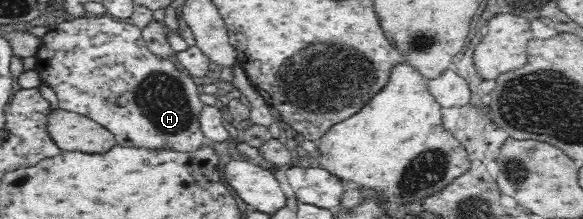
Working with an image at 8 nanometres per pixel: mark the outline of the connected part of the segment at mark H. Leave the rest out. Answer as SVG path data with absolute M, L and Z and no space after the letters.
M91 16L77 18L75 20L65 20L61 24L57 24L53 30L48 30L40 42L38 53L36 54L35 69L41 77L41 82L44 85L50 86L58 98L58 106L62 109L69 110L77 114L83 114L101 123L105 128L109 129L114 134L116 141L121 146L147 146L147 147L165 147L165 149L173 149L176 151L192 151L199 148L204 142L207 141L206 136L200 127L199 116L203 108L203 102L199 95L201 93L201 82L193 78L187 73L179 64L170 57L159 57L153 51L149 50L145 39L142 37L142 30L128 20L120 20L112 16Z

